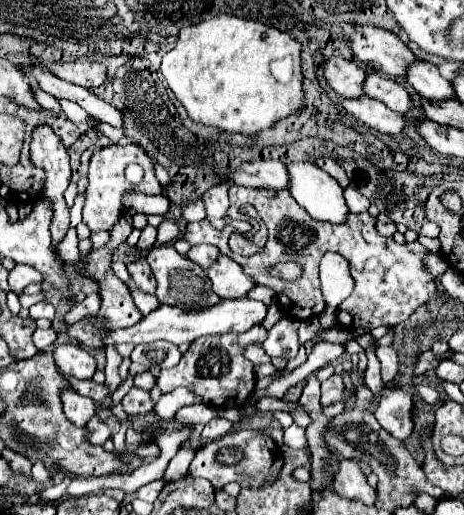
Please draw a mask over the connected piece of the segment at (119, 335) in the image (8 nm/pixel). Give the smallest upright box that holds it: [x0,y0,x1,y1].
[99,298,267,346]

